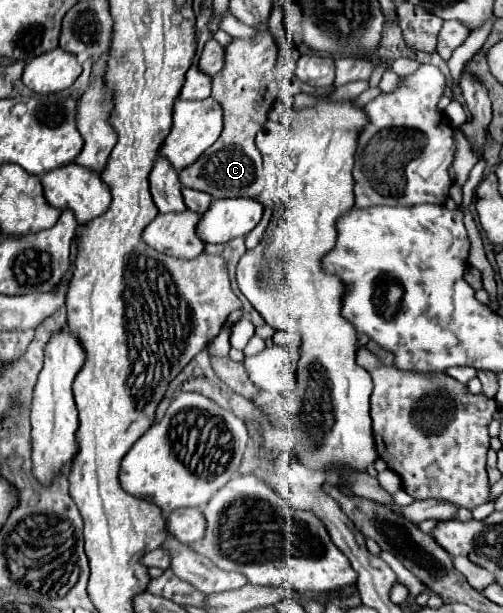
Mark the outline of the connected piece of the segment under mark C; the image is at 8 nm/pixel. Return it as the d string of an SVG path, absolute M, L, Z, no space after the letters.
M261 22L259 26L255 26L257 34L251 38L233 38L227 46L225 46L225 64L219 70L219 74L213 76L213 86L211 86L211 98L221 106L223 110L223 132L219 136L219 140L207 150L203 152L187 170L183 170L179 174L181 184L185 184L187 188L193 190L201 190L211 194L213 198L255 198L263 192L263 164L261 164L261 154L255 146L255 134L257 130L263 126L263 122L267 120L267 112L269 112L269 104L267 104L267 88L273 82L273 66L277 62L277 44L269 32L269 24Z

